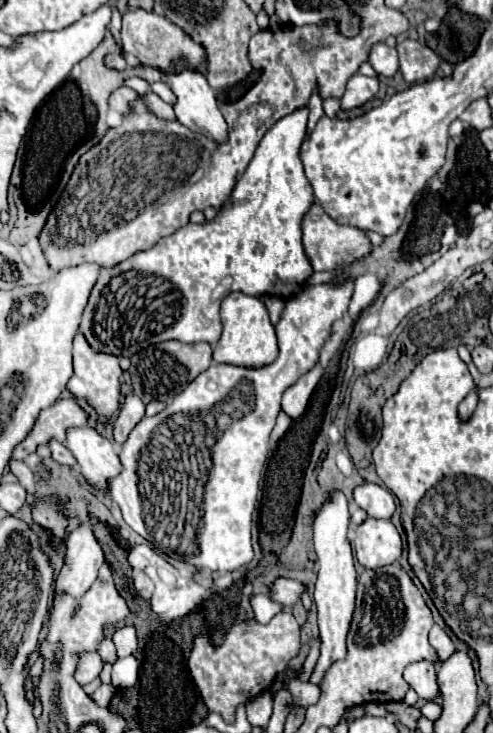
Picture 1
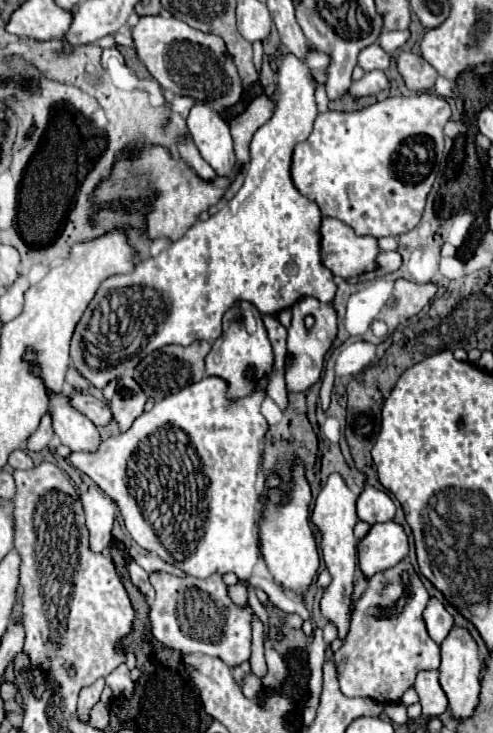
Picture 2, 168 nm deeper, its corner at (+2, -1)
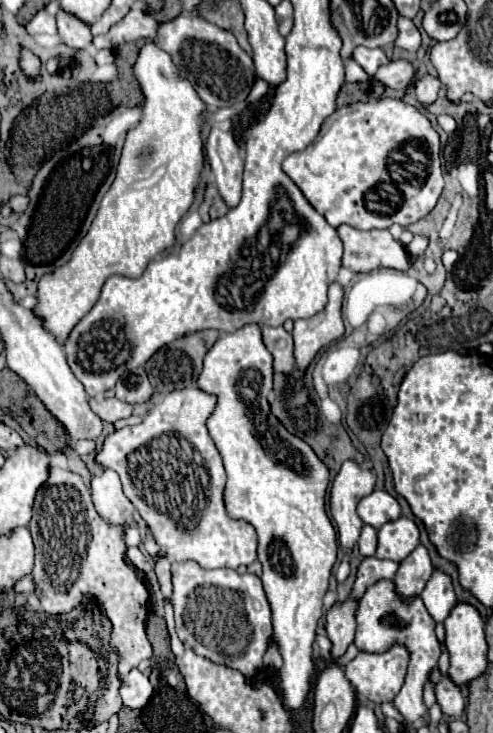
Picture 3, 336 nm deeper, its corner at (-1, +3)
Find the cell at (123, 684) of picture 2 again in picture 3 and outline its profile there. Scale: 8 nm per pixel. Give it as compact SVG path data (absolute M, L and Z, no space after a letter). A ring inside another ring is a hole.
M132 669L128 675L120 677L120 697L122 703L130 709L142 709L152 697L152 685L144 673Z

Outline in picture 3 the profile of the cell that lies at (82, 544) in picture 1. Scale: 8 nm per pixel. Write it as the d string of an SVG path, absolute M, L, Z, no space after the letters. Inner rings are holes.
M106 469L100 477L94 477L90 491L92 491L92 503L98 509L98 515L108 525L122 525L128 521L128 517L132 517L134 505L122 493L120 479L114 471Z

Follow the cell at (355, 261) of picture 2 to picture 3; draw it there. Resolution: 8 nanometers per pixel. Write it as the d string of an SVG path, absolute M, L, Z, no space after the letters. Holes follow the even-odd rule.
M340 225L338 235L344 243L342 265L354 273L368 273L380 267L406 271L410 267L404 245L388 229L360 231L350 225Z

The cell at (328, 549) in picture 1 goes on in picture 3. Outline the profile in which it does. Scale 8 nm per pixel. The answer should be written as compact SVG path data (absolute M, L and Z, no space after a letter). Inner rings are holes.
M346 461L332 481L330 513L338 527L338 545L344 553L352 553L360 537L360 529L364 523L356 513L356 505L364 495L372 493L374 481L374 473L362 471L354 461Z

